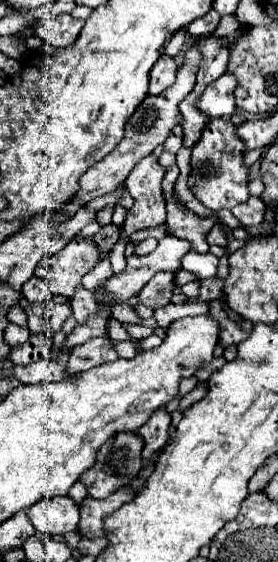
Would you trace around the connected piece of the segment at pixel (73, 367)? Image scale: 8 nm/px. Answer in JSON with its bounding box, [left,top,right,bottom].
[66,339,116,375]

